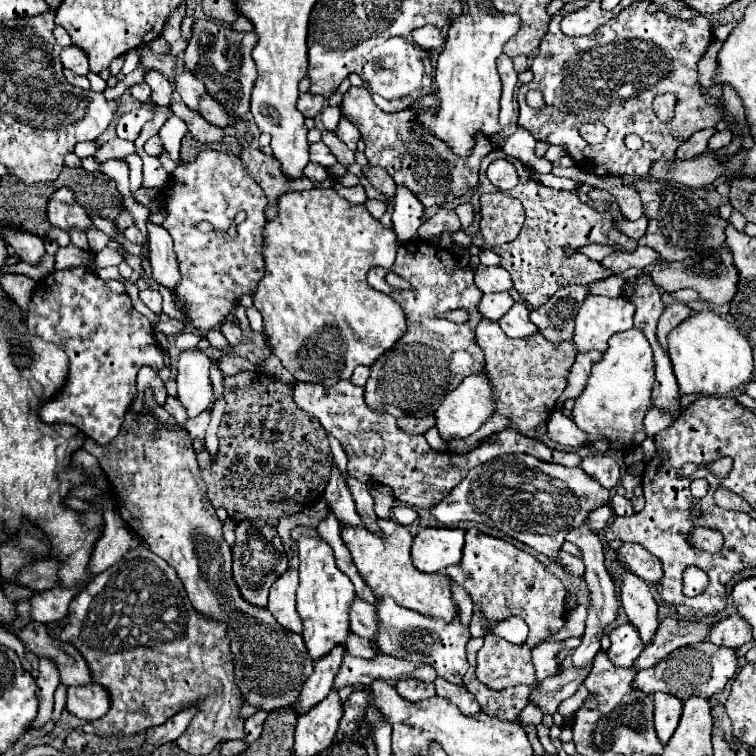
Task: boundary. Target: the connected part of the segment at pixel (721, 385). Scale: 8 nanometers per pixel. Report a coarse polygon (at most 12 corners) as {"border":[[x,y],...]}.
{"border":[[716,312],[670,332],[682,396],[726,396],[754,376],[748,338]]}

